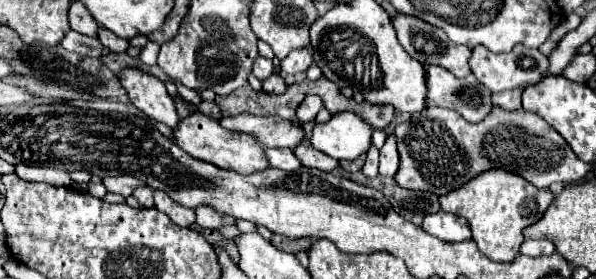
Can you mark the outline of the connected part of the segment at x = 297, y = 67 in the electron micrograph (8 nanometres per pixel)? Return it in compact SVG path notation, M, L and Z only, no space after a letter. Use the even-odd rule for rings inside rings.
M290 51L290 55L280 63L280 69L288 75L296 75L296 73L304 73L308 71L308 67L314 63L312 59L312 51Z

